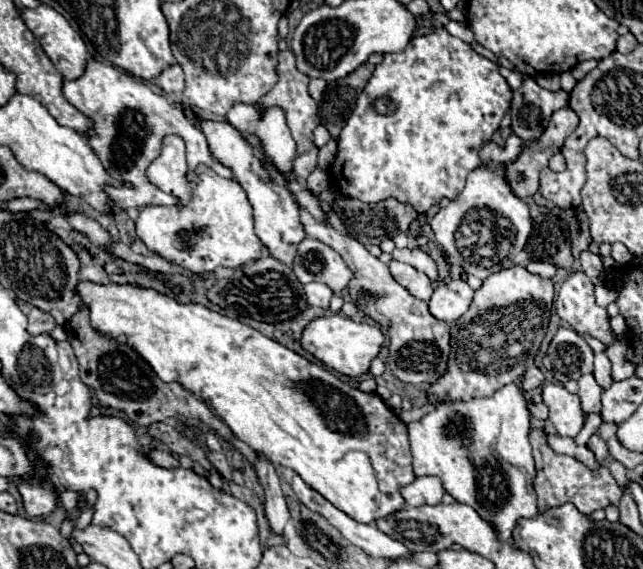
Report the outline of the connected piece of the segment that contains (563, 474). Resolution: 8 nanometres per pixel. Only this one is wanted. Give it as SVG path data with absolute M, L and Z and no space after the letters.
M531 429L529 441L531 441L531 447L533 447L535 469L537 469L537 477L533 481L533 487L535 487L541 511L547 511L549 507L573 503L583 515L589 515L597 509L607 509L609 505L619 505L621 489L617 487L617 483L615 483L615 479L613 479L613 475L607 467L599 467L599 469L591 471L573 457L557 455L545 443L545 431L543 429Z

